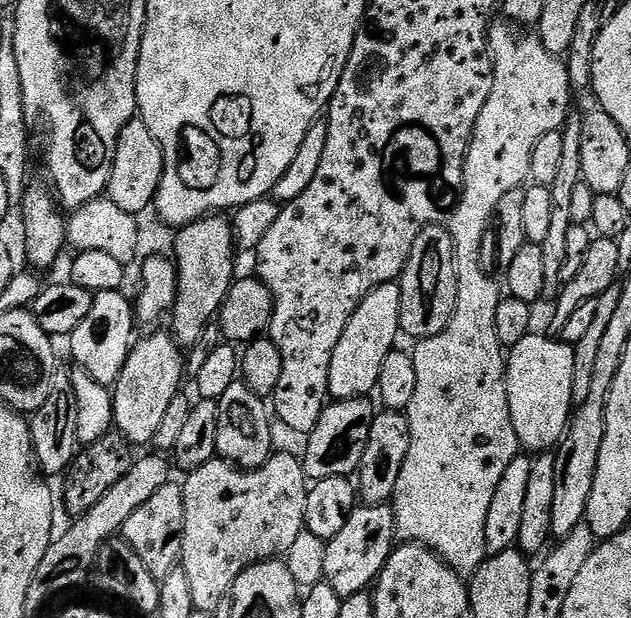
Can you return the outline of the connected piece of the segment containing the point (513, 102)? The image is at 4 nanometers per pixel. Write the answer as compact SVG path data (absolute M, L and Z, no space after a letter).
M491 22L490 24L490 54L494 64L494 80L492 81L492 93L480 109L476 117L474 132L470 138L470 144L466 150L466 160L464 161L464 181L462 182L462 195L458 199L458 204L454 206L448 220L448 230L452 237L454 246L454 268L458 278L458 300L452 321L447 325L445 331L436 333L436 337L417 340L413 344L412 354L416 365L416 393L412 397L409 407L404 414L410 426L410 444L408 445L408 457L404 457L404 469L400 469L400 481L396 481L392 506L394 508L394 530L399 540L407 543L423 544L429 551L434 551L443 559L457 575L469 577L476 573L476 569L486 558L486 542L484 541L484 521L488 517L488 509L492 506L492 497L496 494L496 485L500 485L500 477L504 477L504 469L512 465L512 461L520 453L520 444L516 437L516 429L512 429L512 417L508 409L508 393L506 392L506 355L502 342L496 337L496 309L500 292L493 283L491 272L482 268L482 246L484 245L484 229L488 229L488 221L492 221L492 213L496 213L496 205L500 202L500 197L504 193L512 193L512 189L522 187L530 179L530 162L532 161L532 149L536 149L536 141L544 137L544 133L565 128L566 120L571 118L570 102L576 98L576 92L570 85L568 69L565 62L559 56L548 53L544 45L538 40L537 34L517 35L515 28L509 22Z

